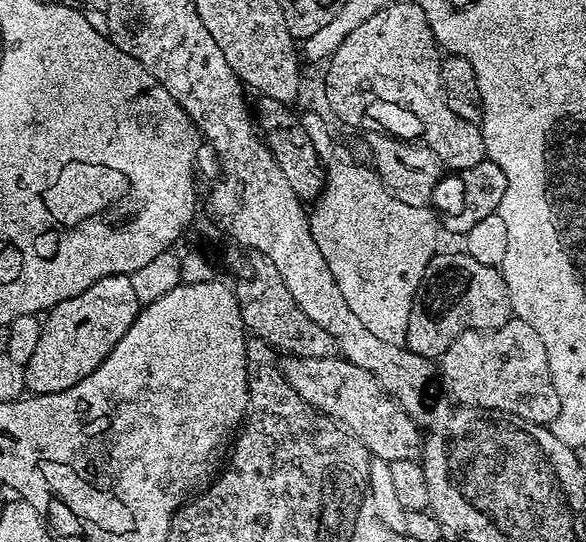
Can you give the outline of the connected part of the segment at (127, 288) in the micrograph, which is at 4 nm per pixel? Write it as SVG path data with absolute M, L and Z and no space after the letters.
M128 274L107 276L94 282L89 288L84 288L82 294L58 302L58 306L49 308L43 317L42 338L38 338L38 347L34 350L30 362L23 365L25 389L40 398L79 389L81 382L89 376L97 375L105 367L114 346L118 346L122 334L130 330L130 326L136 323L136 317L141 315L141 312L140 299L138 294L134 294L134 282Z

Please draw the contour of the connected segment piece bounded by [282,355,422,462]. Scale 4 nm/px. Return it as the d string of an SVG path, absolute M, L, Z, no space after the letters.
M285 355L282 360L286 382L310 406L317 408L341 424L358 442L368 447L377 460L415 460L422 452L422 429L400 409L399 404L381 388L378 381L362 366L331 356L330 358L302 358Z

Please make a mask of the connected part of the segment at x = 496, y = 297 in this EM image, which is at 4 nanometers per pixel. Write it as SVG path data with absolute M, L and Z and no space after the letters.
M440 250L426 266L426 274L416 291L406 346L419 356L439 358L463 332L500 328L511 319L510 294L499 267L486 266L486 262L470 258L463 250Z

